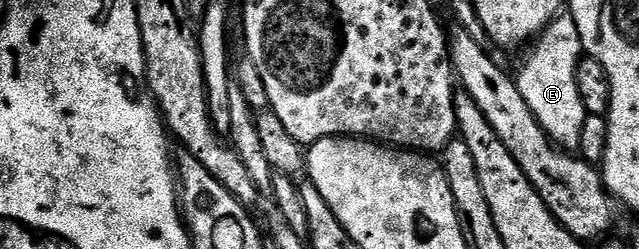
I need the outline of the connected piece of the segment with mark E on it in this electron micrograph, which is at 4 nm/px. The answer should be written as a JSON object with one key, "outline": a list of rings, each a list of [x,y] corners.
{"outline":[[[557,16],[548,23],[544,33],[535,39],[532,51],[524,62],[520,74],[515,75],[518,88],[530,104],[530,112],[542,124],[549,138],[557,146],[569,151],[579,151],[582,124],[586,117],[582,96],[578,96],[578,64],[584,54],[584,45],[578,36],[578,24],[571,16]]]}

